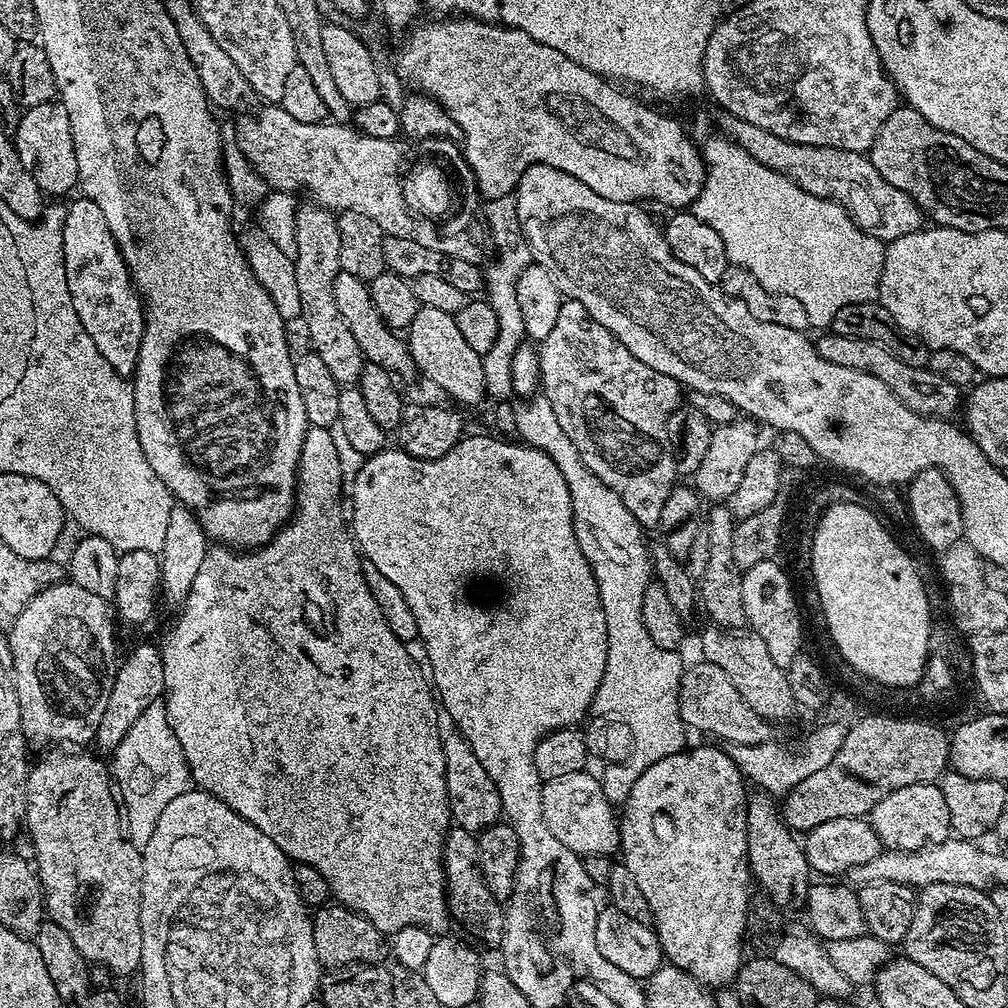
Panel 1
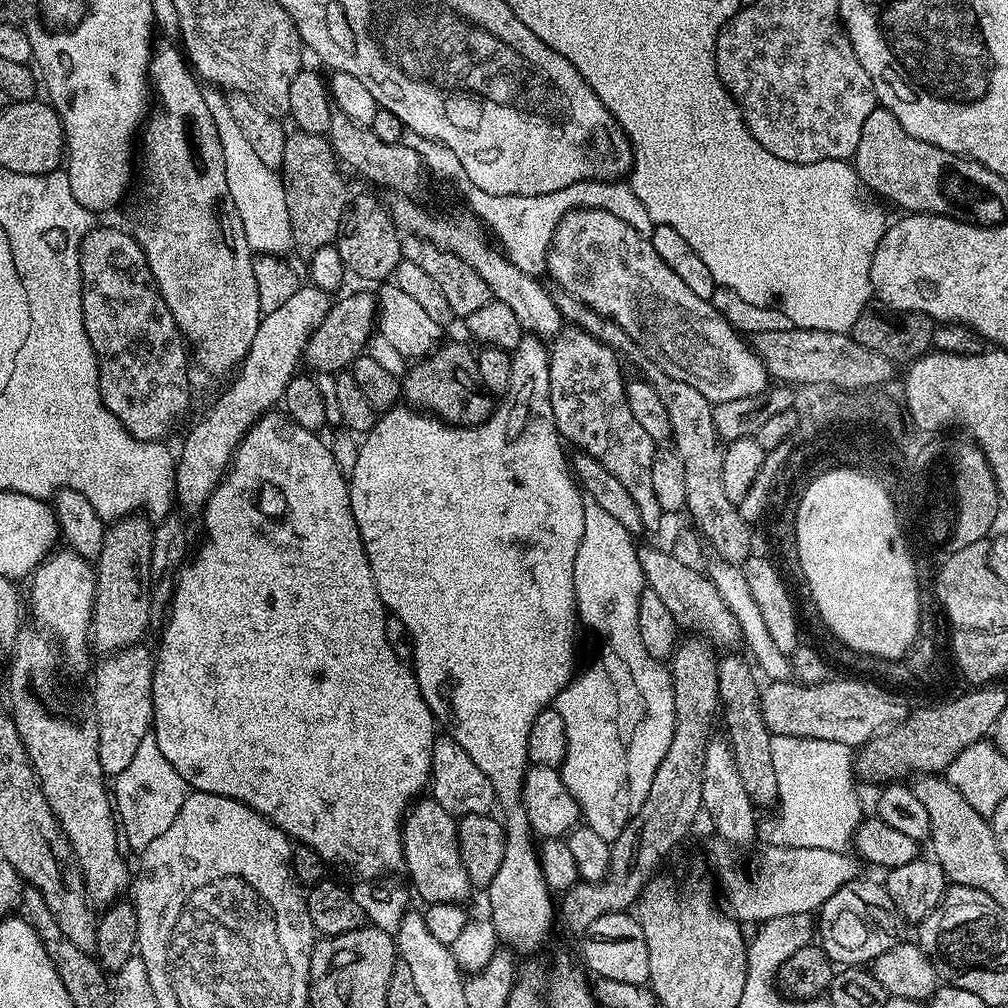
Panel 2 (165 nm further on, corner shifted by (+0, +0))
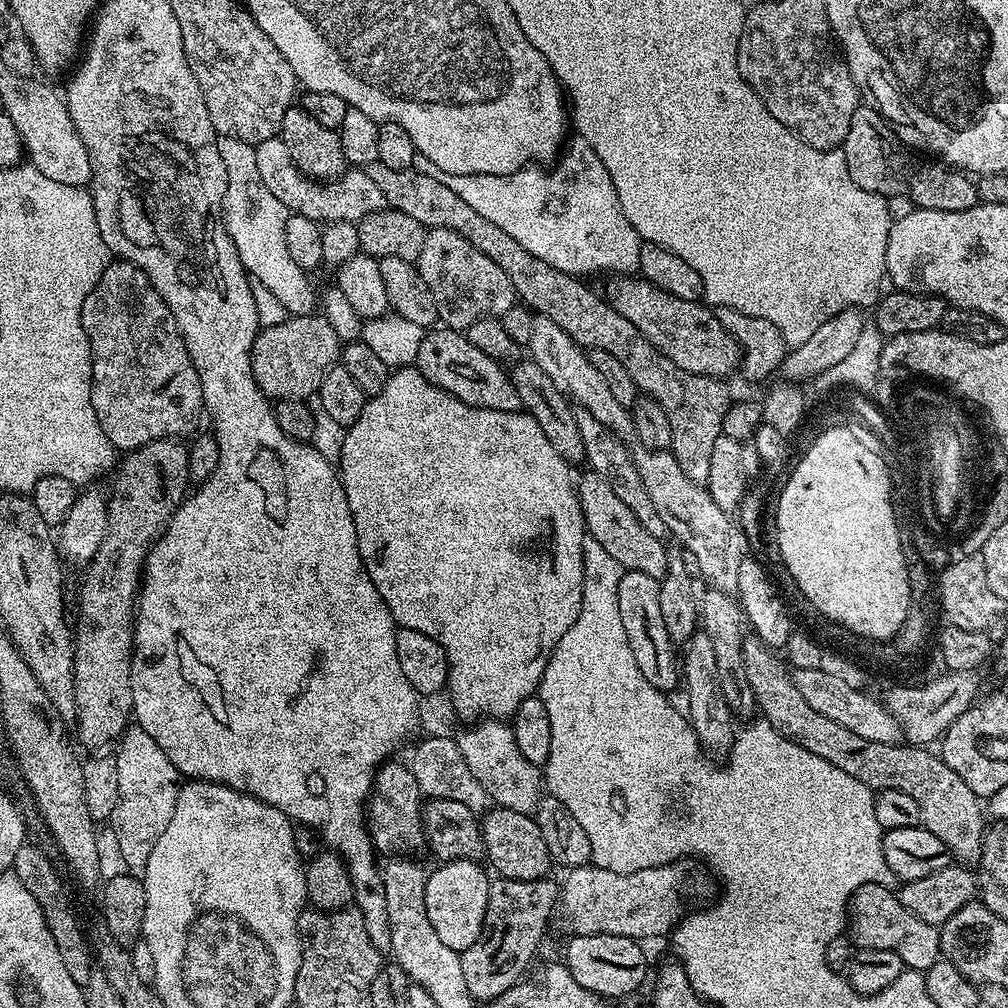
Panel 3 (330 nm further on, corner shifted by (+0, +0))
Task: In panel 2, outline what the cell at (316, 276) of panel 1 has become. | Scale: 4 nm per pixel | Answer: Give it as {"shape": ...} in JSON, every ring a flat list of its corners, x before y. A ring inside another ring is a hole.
{"shape":[[289,131,284,138,279,171,286,190,286,210,290,214,293,245,297,249,305,248,308,254,335,245,340,224,344,221,344,212,348,209,350,193,348,194,348,184,344,181,342,165,337,160,327,135]]}

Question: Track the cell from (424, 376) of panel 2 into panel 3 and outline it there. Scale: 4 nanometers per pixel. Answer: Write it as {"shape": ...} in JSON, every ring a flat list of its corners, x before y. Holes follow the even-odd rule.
{"shape":[[443,326,425,331,414,366,434,386,446,390,470,406,499,412,521,411,518,390,514,390,514,382,505,365,494,362,494,358,486,358,478,346,468,341,463,331]]}

